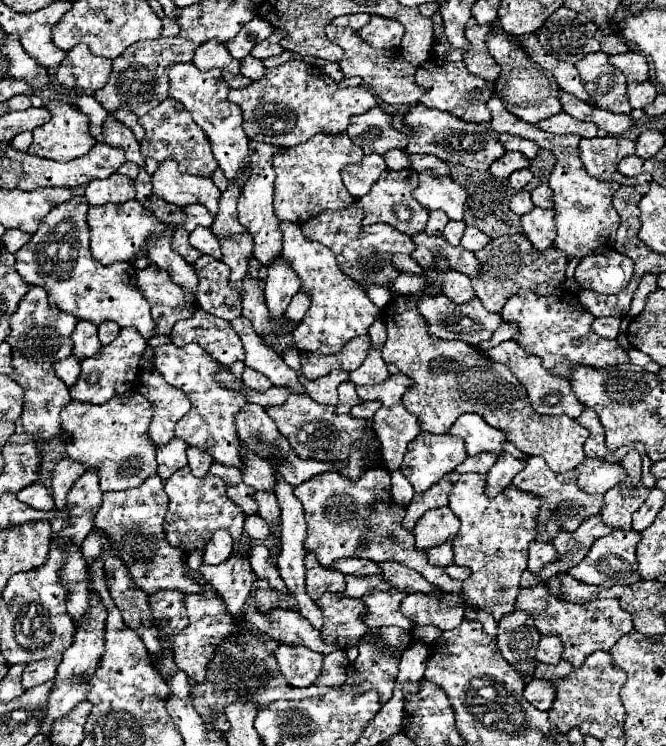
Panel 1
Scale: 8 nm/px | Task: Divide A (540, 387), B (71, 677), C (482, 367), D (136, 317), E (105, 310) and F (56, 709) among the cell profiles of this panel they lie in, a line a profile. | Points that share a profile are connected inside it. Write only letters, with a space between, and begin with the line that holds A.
A
B F
C
D E

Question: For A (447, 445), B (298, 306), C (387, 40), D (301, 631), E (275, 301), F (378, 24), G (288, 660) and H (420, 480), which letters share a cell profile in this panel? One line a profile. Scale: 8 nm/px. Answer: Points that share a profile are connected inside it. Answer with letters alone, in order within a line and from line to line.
A H
B
C F
D
E
G

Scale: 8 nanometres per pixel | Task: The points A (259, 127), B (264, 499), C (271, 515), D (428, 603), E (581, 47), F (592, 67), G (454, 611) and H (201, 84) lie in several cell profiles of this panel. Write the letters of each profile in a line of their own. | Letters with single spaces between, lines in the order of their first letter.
A
B C
D G
E
F
H

